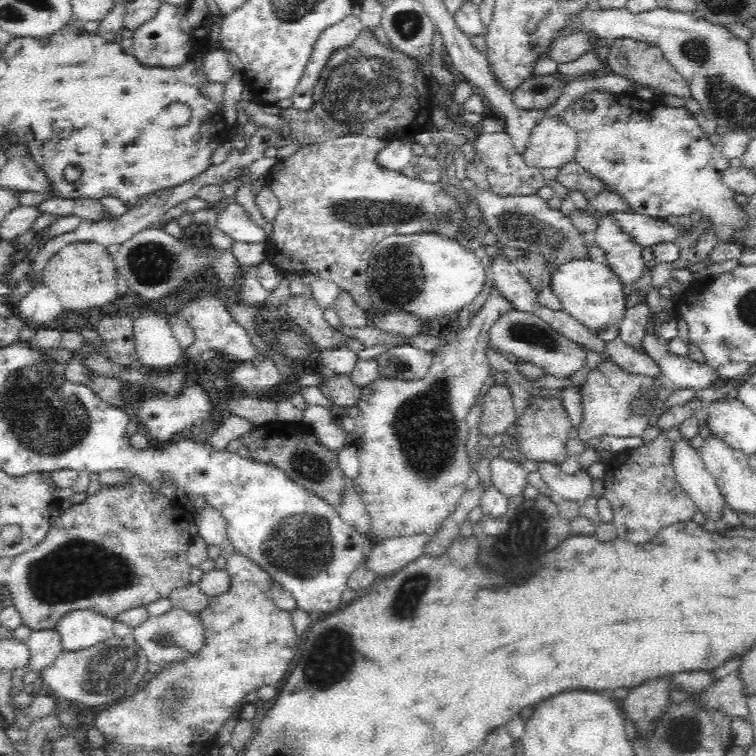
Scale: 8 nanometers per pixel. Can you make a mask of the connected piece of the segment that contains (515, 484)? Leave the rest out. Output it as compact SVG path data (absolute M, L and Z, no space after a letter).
M502 454L494 457L489 465L493 486L508 498L524 498L528 479L518 464L516 456Z

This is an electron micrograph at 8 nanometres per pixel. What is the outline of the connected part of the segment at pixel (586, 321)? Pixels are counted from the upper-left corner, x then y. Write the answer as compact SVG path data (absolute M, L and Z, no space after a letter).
M594 261L573 262L559 266L553 273L551 287L560 299L563 310L594 334L612 326L618 328L627 316L629 308L626 309L628 298L624 294L624 282L608 266Z

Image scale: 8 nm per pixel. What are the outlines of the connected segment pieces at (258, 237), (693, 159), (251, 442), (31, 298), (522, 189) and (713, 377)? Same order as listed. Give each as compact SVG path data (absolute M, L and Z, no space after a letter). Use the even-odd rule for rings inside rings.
M232 202L226 208L226 214L217 218L217 228L238 242L263 242L266 240L265 232L256 226L243 206Z
M599 92L585 95L593 98L594 108L584 108L576 101L559 115L560 120L577 134L578 151L574 160L578 165L612 185L637 214L665 220L670 215L678 217L701 211L704 219L719 228L720 242L733 242L730 236L738 222L737 205L730 199L733 193L725 190L719 180L719 174L729 167L729 161L709 142L709 135L702 132L692 115L683 107L642 101L634 95Z
M276 421L240 437L239 444L250 452L250 460L280 469L298 487L322 499L324 505L336 510L342 506L346 484L344 473L338 466L337 454L320 445L307 424L288 425Z
M40 286L36 292L28 294L14 310L18 318L32 326L44 326L51 320L58 320L63 312L58 298L45 286Z
M506 131L497 133L479 132L478 138L475 141L475 149L475 155L482 155L482 160L479 162L487 174L489 190L499 198L534 196L538 190L546 186L547 182L540 170L528 167L523 162L522 154L516 151L510 135Z
M650 324L649 333L644 339L645 352L653 357L659 368L661 369L662 379L674 388L691 388L695 390L704 390L704 388L710 388L714 386L717 380L724 380L719 370L714 368L710 363L705 360L700 360L699 357L693 357L689 355L679 356L670 354L666 349L666 340L660 339L659 336L654 336L652 333L654 330Z

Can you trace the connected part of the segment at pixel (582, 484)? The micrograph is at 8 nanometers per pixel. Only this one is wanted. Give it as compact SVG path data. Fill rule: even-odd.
M551 462L539 463L539 473L541 480L559 500L572 500L581 507L592 496L590 473L578 470L573 475L566 475Z

